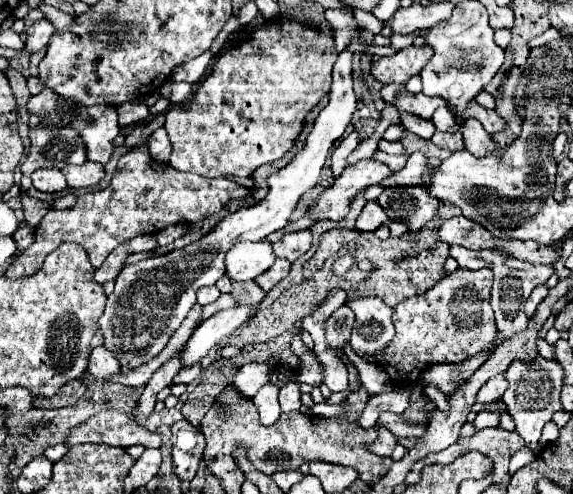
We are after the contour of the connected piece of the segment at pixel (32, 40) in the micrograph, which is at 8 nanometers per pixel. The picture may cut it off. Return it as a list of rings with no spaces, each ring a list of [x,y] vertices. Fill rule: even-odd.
[[[39,19],[35,21],[29,29],[27,29],[27,41],[25,41],[25,51],[29,55],[41,51],[47,43],[49,43],[49,37],[55,33],[55,27],[47,21],[47,19]]]

